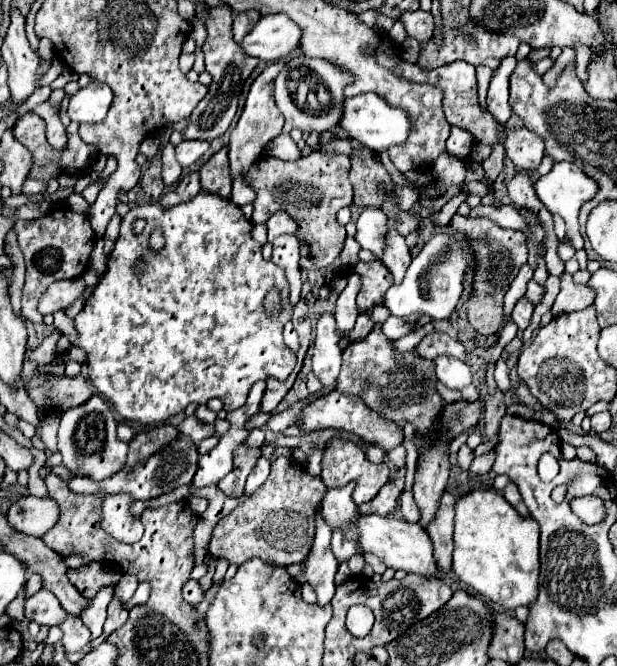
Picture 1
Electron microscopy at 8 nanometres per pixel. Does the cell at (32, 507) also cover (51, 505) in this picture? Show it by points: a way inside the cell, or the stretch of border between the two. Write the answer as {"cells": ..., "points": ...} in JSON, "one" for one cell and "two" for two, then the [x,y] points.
{"cells":"one","points":[[42,506]]}

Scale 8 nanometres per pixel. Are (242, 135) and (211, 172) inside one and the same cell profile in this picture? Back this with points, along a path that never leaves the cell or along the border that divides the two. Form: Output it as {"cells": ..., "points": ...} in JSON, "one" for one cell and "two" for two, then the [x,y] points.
{"cells":"two","points":[[227,146],[232,176],[232,194],[230,195],[230,199]]}

